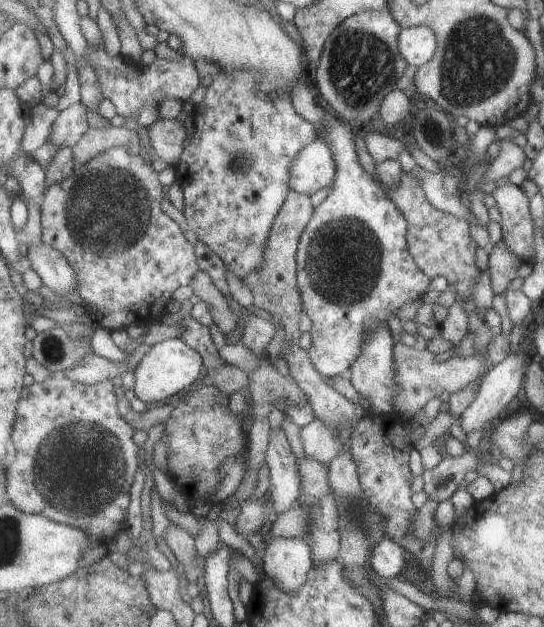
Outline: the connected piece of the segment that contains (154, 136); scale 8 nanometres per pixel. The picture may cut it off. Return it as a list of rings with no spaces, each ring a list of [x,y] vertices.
[[[160,118],[149,126],[147,131],[154,157],[175,166],[184,153],[184,143],[188,137],[183,122]]]

